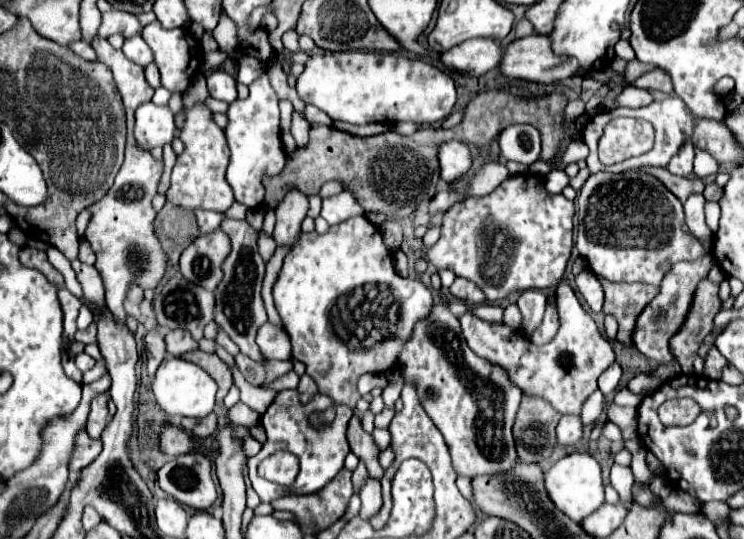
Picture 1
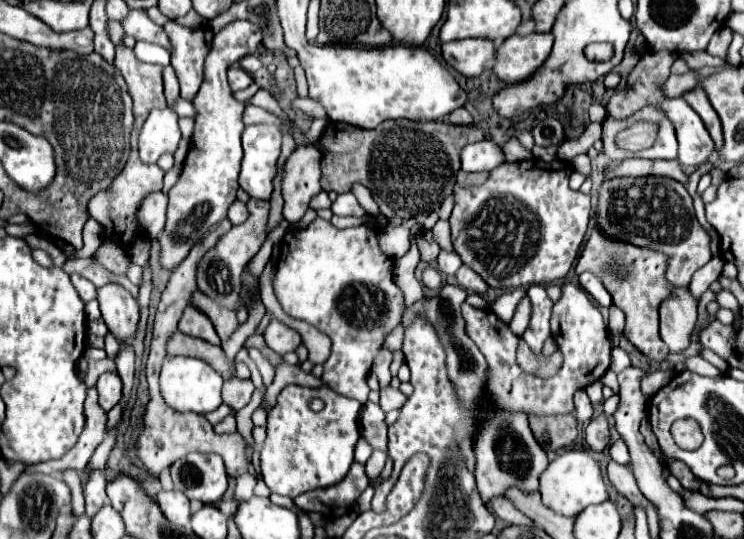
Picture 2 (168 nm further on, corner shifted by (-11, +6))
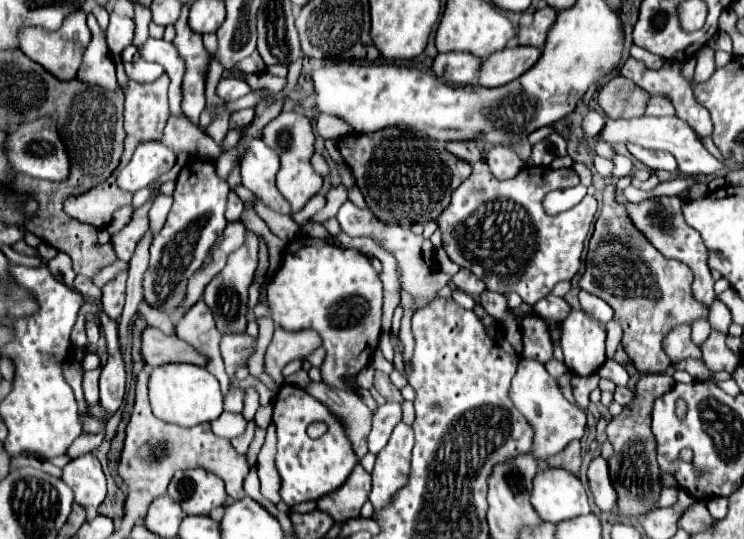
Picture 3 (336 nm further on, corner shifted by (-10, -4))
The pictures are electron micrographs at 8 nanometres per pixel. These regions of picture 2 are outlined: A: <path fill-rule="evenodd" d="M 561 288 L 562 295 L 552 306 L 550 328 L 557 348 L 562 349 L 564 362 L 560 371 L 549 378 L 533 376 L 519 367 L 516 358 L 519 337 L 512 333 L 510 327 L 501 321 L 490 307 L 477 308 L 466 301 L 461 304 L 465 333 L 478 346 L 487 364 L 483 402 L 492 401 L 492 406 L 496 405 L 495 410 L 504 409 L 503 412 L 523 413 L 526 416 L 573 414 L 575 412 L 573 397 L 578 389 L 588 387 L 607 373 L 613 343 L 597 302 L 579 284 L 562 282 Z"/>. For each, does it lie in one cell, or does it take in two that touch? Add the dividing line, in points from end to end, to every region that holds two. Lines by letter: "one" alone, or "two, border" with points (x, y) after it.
A: one

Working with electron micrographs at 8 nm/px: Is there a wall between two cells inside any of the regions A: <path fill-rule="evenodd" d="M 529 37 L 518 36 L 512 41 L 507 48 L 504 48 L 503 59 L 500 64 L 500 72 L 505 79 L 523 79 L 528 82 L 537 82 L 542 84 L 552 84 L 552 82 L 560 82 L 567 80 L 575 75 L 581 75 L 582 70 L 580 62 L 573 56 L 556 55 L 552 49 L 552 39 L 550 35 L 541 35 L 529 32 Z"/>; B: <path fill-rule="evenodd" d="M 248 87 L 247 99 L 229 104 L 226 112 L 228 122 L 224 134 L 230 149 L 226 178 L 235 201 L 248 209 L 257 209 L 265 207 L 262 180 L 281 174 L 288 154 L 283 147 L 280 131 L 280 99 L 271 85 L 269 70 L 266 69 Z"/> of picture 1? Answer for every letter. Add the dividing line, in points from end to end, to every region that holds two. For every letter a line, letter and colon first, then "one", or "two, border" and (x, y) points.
A: one
B: one

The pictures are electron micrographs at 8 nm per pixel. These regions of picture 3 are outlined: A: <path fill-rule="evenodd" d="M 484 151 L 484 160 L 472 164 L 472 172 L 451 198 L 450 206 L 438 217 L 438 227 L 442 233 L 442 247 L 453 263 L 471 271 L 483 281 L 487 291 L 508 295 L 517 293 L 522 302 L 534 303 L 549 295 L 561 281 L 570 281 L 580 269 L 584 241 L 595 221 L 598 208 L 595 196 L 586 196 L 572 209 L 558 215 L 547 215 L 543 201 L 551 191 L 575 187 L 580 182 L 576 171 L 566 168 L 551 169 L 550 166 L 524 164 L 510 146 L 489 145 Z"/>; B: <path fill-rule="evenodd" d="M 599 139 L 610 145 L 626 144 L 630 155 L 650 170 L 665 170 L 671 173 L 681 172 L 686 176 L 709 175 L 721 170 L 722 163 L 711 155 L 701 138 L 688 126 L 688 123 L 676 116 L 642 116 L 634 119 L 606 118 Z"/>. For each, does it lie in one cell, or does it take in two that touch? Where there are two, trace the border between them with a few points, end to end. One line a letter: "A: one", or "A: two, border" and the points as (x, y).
A: two, border (484, 159), (487, 168), (497, 179), (510, 178), (525, 165)
B: two, border (626, 144), (632, 142), (646, 148), (666, 150), (675, 159), (678, 171)

